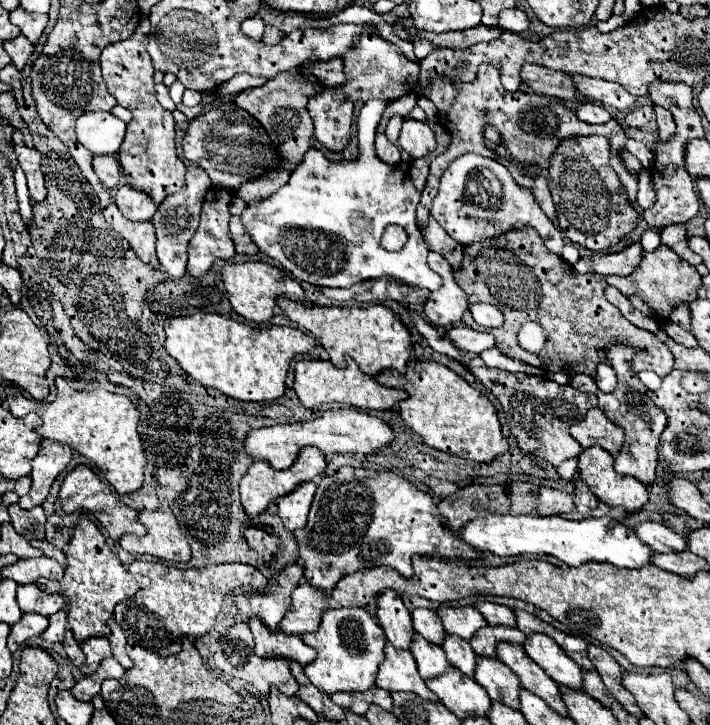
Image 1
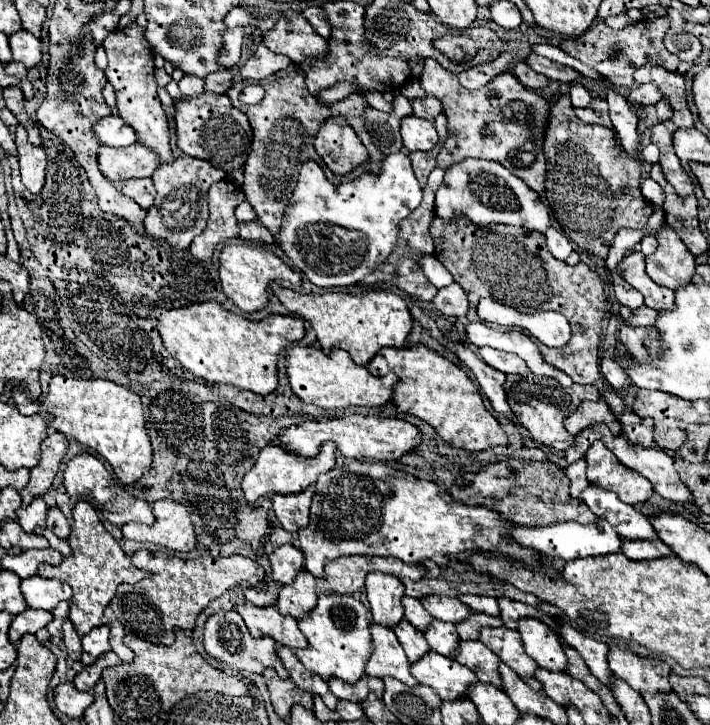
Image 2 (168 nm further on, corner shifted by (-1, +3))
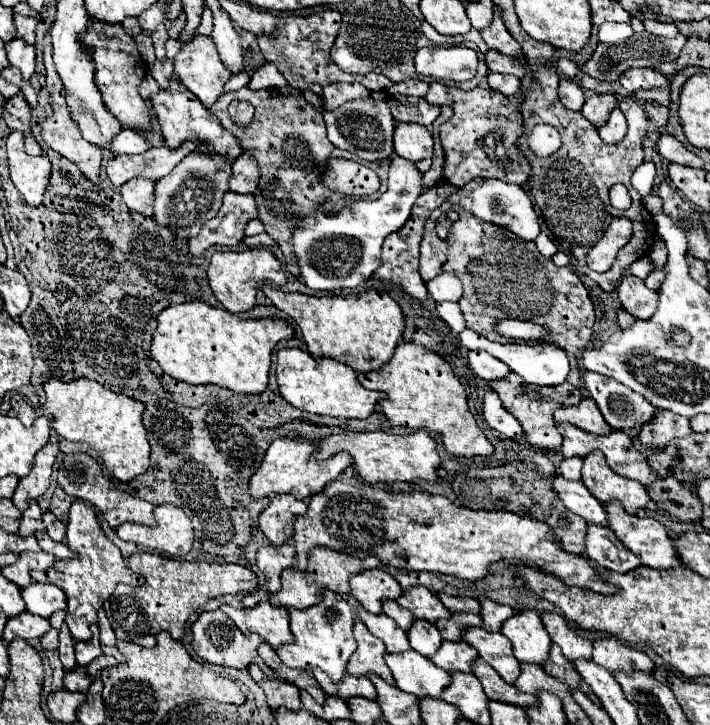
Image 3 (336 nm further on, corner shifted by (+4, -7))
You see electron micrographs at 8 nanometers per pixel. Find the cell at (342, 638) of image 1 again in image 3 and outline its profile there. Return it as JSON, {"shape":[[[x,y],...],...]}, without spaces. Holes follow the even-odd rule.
{"shape":[[[325,591],[323,595],[325,595],[323,601],[309,607],[309,609],[303,609],[303,611],[293,609],[293,611],[289,611],[291,633],[295,635],[295,643],[279,647],[277,655],[291,669],[313,671],[315,667],[319,667],[321,671],[325,671],[337,683],[347,673],[347,663],[349,663],[351,655],[357,649],[357,641],[353,637],[355,615],[351,611],[349,601],[343,599],[341,595],[331,593],[331,591]]]}

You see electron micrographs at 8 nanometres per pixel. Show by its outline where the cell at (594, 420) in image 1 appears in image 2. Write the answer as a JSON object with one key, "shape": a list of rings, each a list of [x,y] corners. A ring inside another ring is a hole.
{"shape":[[[604,399],[582,401],[582,405],[578,405],[576,413],[572,413],[570,417],[566,417],[564,427],[572,435],[576,435],[580,429],[586,429],[586,427],[590,427],[594,423],[606,423],[614,435],[622,433],[620,421],[616,419],[616,415],[612,415],[612,411],[610,411],[610,407],[606,405]]]}

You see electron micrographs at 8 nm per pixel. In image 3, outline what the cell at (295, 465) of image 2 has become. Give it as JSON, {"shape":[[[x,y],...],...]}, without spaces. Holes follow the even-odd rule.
{"shape":[[[275,439],[265,457],[263,457],[263,463],[261,467],[253,473],[253,477],[249,479],[249,495],[253,499],[263,499],[263,497],[269,497],[271,493],[277,495],[277,493],[291,493],[295,495],[297,499],[305,499],[317,491],[321,491],[327,483],[335,481],[337,475],[351,465],[351,459],[349,455],[345,453],[339,453],[339,455],[333,455],[325,461],[317,461],[311,457],[313,453],[313,443],[307,443],[307,441],[291,441],[291,439]]]}

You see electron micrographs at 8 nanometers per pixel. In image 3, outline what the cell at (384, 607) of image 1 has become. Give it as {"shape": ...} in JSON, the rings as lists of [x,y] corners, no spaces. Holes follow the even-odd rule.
{"shape":[[[383,569],[363,571],[361,575],[353,575],[351,579],[351,595],[373,615],[383,613],[385,599],[397,599],[401,595],[399,583],[385,573]]]}

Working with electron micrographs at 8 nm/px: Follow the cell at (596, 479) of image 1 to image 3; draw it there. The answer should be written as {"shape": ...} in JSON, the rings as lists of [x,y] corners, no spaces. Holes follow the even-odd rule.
{"shape":[[[591,451],[583,459],[583,483],[601,503],[619,501],[623,509],[633,515],[649,501],[647,489],[637,481],[615,475],[601,451]]]}

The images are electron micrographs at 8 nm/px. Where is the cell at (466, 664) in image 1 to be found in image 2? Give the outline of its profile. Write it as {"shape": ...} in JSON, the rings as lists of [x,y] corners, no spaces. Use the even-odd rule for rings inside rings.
{"shape":[[[434,619],[430,623],[430,627],[424,631],[424,637],[426,637],[430,649],[444,655],[444,657],[454,657],[454,653],[458,651],[460,637],[458,637],[456,627],[452,623],[444,623],[444,621]]]}

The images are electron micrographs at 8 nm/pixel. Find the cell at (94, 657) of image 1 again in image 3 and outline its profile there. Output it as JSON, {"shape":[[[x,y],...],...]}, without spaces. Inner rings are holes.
{"shape":[[[95,629],[93,631],[93,639],[89,639],[89,641],[77,641],[75,643],[75,655],[77,655],[77,665],[79,667],[85,667],[85,665],[89,665],[93,659],[97,659],[99,655],[103,655],[103,651],[101,651],[101,643],[99,643],[99,631]]]}

